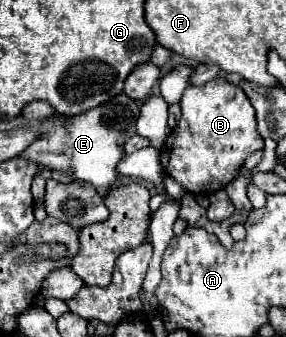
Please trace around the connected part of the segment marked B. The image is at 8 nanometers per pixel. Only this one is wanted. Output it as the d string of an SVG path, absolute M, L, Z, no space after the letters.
M215 77L201 87L187 87L181 97L183 115L161 147L161 165L189 195L209 197L237 177L243 161L263 147L255 111L239 85Z

